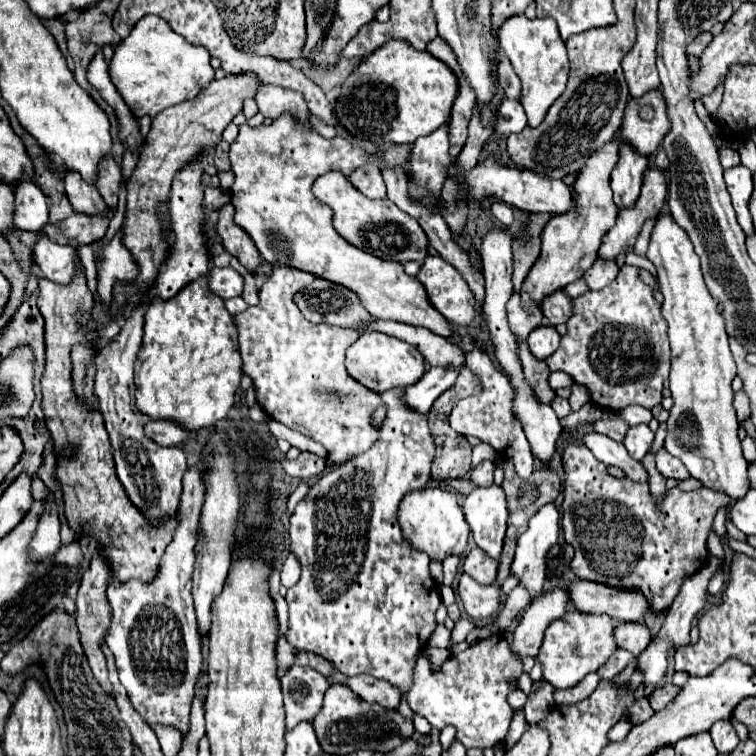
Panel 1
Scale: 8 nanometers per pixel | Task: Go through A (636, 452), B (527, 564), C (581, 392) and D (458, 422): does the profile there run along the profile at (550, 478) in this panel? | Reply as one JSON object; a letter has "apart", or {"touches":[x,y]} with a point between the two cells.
{"A":"apart","B":{"touches":[525,531]},"C":"apart","D":{"touches":[524,477]}}

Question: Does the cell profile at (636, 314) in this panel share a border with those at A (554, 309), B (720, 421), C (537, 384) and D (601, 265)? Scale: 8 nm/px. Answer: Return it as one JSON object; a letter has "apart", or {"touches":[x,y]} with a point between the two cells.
{"A":{"touches":[572,311]},"B":{"touches":[668,338]},"C":{"touches":[547,366]},"D":{"touches":[607,284]}}

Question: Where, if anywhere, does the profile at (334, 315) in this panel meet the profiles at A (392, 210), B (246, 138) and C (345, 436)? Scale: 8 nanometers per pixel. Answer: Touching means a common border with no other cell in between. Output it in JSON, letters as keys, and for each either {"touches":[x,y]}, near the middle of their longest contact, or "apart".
{"A":"apart","B":{"touches":[350,292]},"C":{"touches":[309,320]}}

